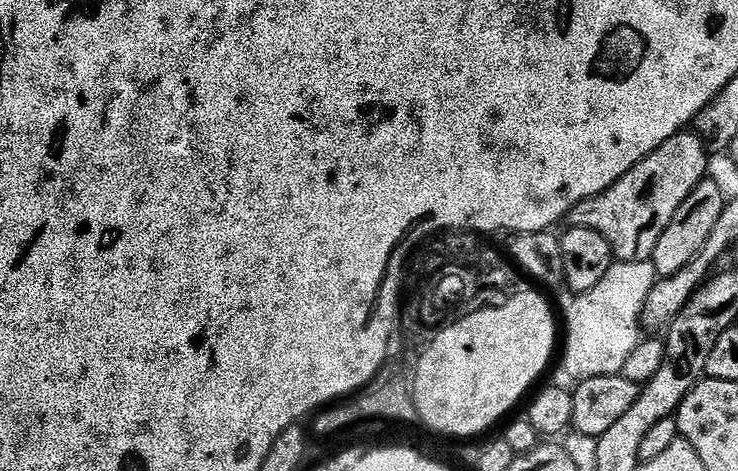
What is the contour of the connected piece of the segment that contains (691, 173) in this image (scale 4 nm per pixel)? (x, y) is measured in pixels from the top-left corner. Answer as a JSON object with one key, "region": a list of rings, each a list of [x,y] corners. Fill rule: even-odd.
{"region":[[[677,130],[672,135],[665,136],[651,151],[641,155],[632,169],[629,167],[621,171],[599,195],[589,199],[592,201],[585,206],[583,219],[589,228],[606,238],[613,257],[621,261],[631,261],[640,248],[640,239],[643,238],[644,231],[655,222],[660,207],[676,191],[679,193],[685,185],[695,181],[699,168],[707,166],[708,160],[704,157],[703,146],[700,145],[703,144],[701,137],[697,136],[695,131],[684,131]]]}

